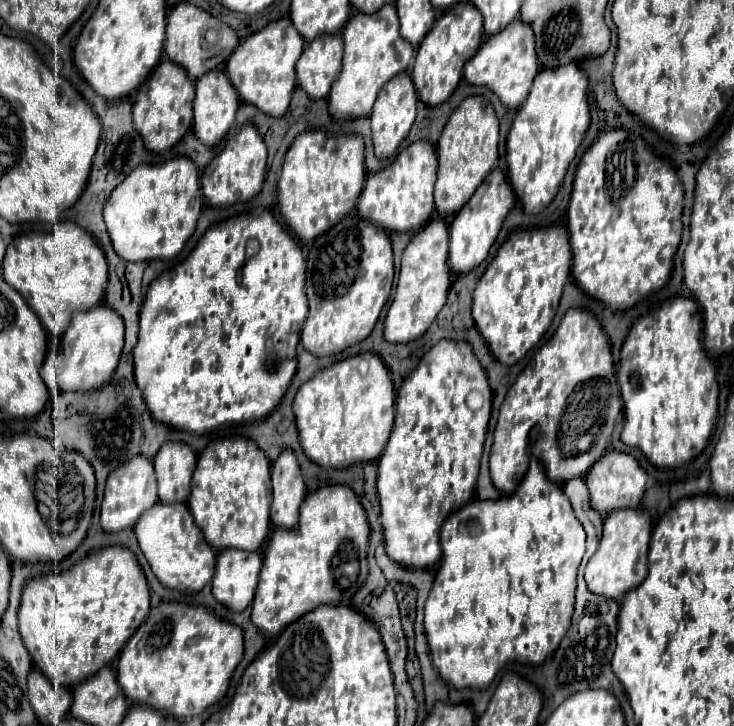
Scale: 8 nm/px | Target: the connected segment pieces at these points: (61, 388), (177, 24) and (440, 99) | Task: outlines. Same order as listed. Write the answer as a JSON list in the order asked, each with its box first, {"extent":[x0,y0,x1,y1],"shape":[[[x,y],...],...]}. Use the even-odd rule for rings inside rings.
[{"extent":[41,304,123,392],"shape":[[[105,304],[75,314],[63,336],[59,360],[53,366],[41,366],[41,378],[47,384],[49,392],[87,392],[99,390],[99,386],[107,386],[117,370],[123,352],[123,332],[123,320]]]},{"extent":[163,2,239,80],"shape":[[[181,2],[173,6],[167,16],[167,38],[163,50],[171,62],[187,70],[187,76],[191,80],[199,80],[203,74],[207,74],[207,70],[221,68],[233,54],[237,44],[239,36],[235,34],[235,30],[231,30],[227,24],[223,24],[221,20],[213,18],[211,14],[193,4]]]},{"extent":[411,2,483,106],"shape":[[[469,2],[455,4],[435,22],[431,32],[423,38],[423,42],[417,48],[415,66],[411,74],[419,100],[425,106],[439,106],[453,94],[463,76],[463,66],[467,58],[471,58],[471,54],[475,54],[475,50],[481,46],[481,36],[483,36],[483,16]]]}]

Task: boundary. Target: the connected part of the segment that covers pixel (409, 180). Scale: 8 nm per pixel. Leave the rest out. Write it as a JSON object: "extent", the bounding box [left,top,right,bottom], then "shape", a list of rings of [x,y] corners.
{"extent":[359,142,437,232],"shape":[[[413,142],[407,146],[397,160],[385,170],[367,176],[365,188],[359,196],[359,216],[373,226],[387,232],[417,232],[421,230],[435,208],[433,186],[437,180],[437,154],[429,142]]]}

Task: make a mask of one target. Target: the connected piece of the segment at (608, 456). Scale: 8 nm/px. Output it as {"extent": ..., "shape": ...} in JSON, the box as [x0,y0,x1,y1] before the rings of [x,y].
{"extent":[585,450,647,516],"shape":[[[607,450],[605,456],[599,462],[595,462],[595,466],[587,472],[585,482],[587,482],[587,490],[591,494],[589,506],[593,510],[597,510],[599,514],[607,516],[609,512],[619,510],[619,508],[639,508],[641,498],[645,494],[647,474],[633,456],[617,452],[617,450]]]}

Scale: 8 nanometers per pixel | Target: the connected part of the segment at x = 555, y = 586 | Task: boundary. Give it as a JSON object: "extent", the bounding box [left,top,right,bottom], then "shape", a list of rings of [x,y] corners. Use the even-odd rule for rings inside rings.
{"extent":[425,460,585,690],"shape":[[[535,460],[535,462],[531,462],[529,472],[523,478],[523,482],[519,484],[519,490],[515,494],[511,494],[507,498],[499,498],[499,500],[469,502],[461,510],[453,512],[441,528],[441,546],[443,546],[443,560],[435,574],[435,582],[429,592],[429,598],[425,602],[425,636],[429,642],[431,656],[433,656],[431,658],[433,666],[439,670],[439,676],[457,690],[463,690],[463,688],[485,690],[493,682],[495,674],[507,662],[519,660],[521,664],[541,666],[559,648],[563,634],[571,626],[571,616],[573,616],[573,608],[575,608],[575,578],[577,578],[577,568],[581,564],[581,558],[585,554],[585,530],[579,524],[579,520],[575,518],[575,514],[571,510],[571,502],[567,502],[567,496],[563,494],[563,490],[547,478],[543,466]]]}

